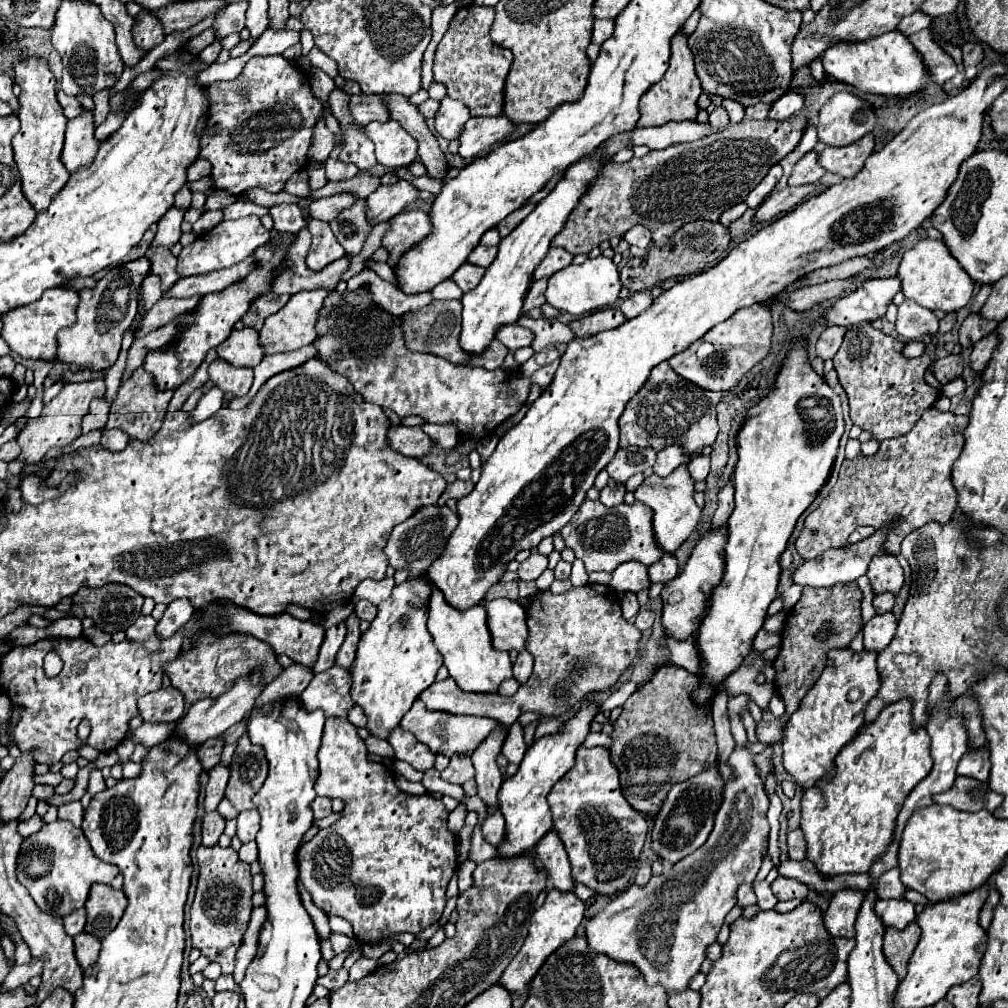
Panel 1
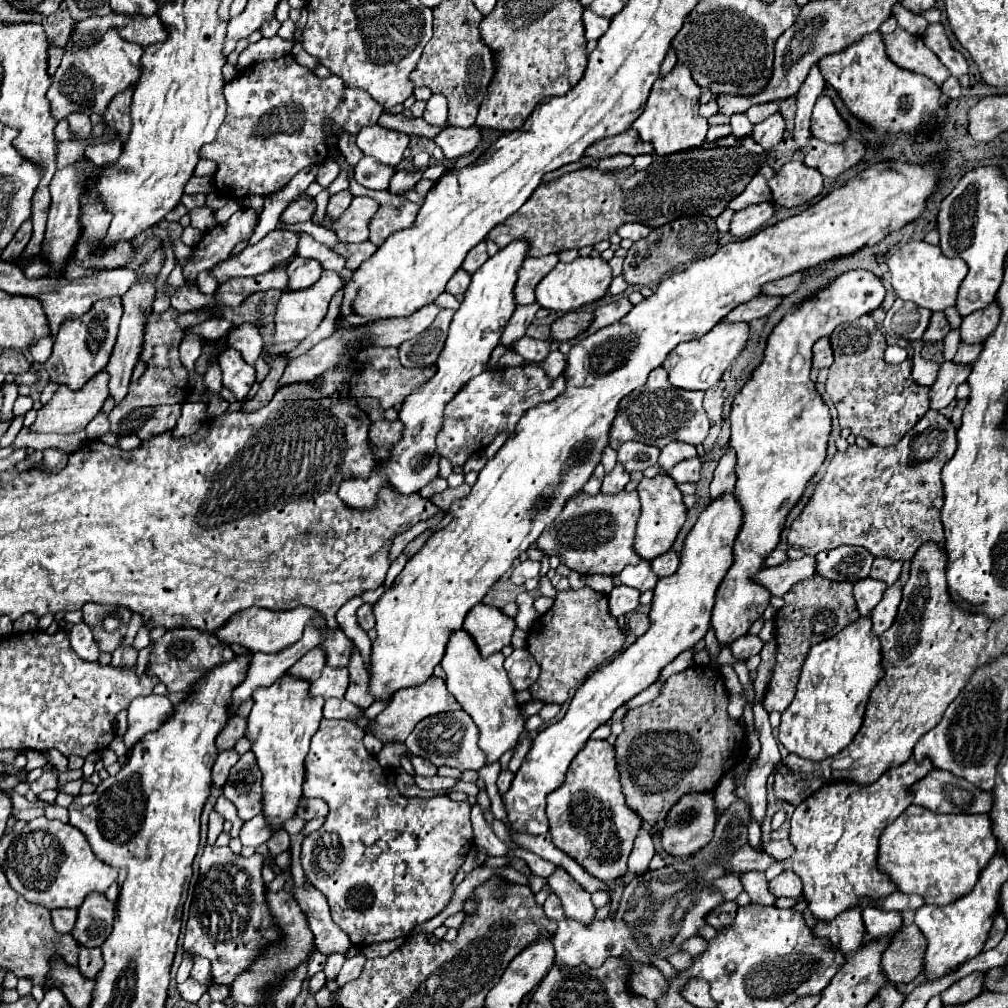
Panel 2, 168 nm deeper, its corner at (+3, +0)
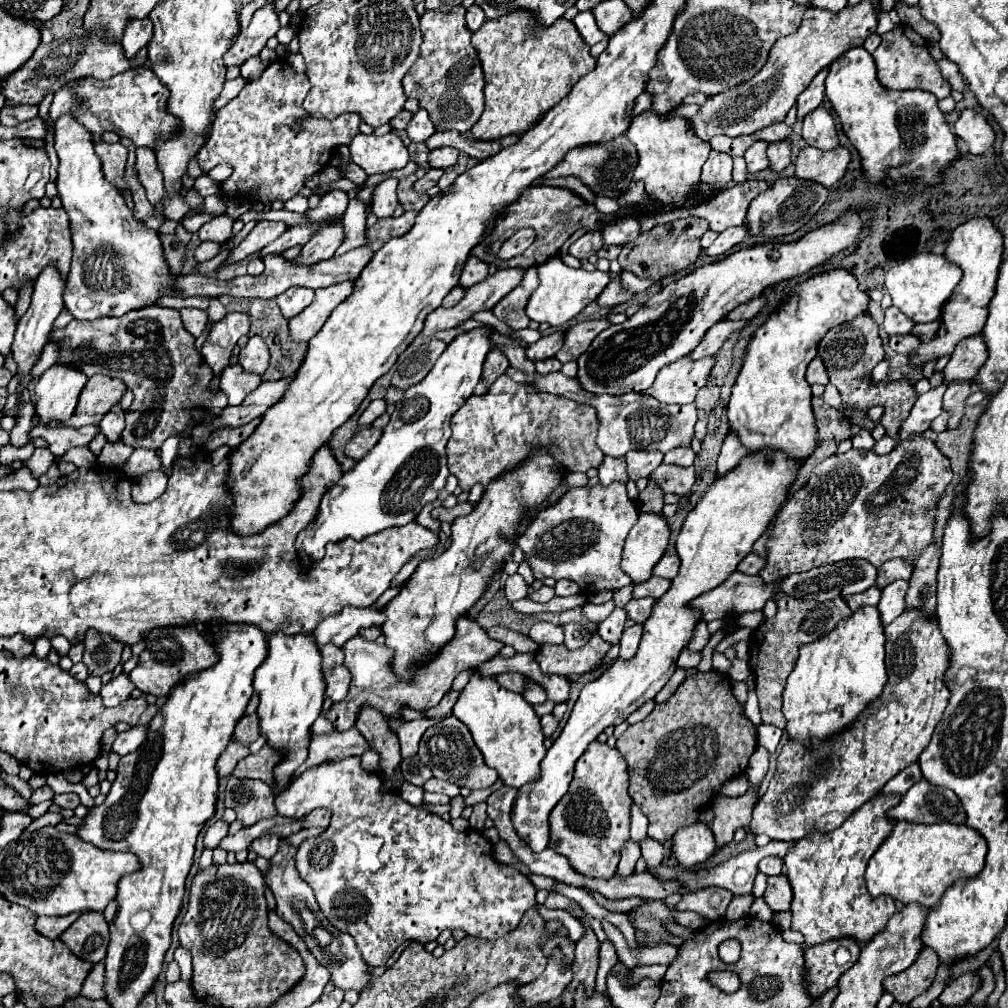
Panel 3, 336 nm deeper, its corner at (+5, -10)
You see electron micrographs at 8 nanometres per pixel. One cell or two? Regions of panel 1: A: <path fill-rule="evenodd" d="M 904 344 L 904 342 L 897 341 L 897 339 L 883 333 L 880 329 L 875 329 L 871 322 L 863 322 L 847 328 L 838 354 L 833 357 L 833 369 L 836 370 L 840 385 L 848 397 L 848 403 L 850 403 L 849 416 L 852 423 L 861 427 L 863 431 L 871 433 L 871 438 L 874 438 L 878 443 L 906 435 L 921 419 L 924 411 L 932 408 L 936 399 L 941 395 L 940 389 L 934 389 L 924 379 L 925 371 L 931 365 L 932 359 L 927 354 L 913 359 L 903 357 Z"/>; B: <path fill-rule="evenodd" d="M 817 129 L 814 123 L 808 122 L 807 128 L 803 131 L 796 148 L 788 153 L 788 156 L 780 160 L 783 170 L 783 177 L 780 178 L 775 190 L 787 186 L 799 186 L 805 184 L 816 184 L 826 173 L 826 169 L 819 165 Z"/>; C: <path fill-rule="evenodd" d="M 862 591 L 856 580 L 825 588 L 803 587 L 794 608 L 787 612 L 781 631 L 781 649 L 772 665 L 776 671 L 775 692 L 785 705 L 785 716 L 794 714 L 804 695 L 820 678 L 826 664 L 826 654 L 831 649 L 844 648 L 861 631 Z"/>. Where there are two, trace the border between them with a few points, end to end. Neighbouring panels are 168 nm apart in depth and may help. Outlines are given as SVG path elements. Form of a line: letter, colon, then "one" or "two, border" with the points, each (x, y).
A: one
B: two, border (816, 150), (810, 150), (791, 169), (786, 182), (789, 185)
C: one

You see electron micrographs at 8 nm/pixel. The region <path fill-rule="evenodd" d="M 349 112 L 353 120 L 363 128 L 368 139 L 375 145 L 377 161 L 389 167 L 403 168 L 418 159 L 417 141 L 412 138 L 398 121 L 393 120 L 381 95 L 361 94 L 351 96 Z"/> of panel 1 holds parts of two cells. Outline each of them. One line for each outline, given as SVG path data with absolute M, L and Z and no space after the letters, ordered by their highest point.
M376 94L351 96L349 112L352 114L353 120L359 125L359 128L366 127L372 121L385 123L392 119L382 96Z
M372 121L363 129L375 145L375 154L380 164L403 168L418 159L416 139L412 138L398 121Z

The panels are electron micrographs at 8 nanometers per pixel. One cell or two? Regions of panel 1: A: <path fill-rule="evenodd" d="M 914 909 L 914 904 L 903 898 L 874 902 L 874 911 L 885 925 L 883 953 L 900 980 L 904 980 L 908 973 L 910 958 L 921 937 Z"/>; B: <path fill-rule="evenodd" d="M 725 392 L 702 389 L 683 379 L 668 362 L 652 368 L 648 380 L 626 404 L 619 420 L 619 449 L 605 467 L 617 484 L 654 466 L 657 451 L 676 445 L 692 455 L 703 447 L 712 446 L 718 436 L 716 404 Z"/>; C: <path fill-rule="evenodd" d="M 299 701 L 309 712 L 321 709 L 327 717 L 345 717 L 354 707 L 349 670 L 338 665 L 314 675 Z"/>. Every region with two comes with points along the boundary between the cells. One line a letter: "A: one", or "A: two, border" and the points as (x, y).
A: two, border (914, 922), (912, 921), (900, 929), (891, 926), (885, 928)
B: two, border (619, 448), (628, 445), (650, 446), (656, 451)
C: one

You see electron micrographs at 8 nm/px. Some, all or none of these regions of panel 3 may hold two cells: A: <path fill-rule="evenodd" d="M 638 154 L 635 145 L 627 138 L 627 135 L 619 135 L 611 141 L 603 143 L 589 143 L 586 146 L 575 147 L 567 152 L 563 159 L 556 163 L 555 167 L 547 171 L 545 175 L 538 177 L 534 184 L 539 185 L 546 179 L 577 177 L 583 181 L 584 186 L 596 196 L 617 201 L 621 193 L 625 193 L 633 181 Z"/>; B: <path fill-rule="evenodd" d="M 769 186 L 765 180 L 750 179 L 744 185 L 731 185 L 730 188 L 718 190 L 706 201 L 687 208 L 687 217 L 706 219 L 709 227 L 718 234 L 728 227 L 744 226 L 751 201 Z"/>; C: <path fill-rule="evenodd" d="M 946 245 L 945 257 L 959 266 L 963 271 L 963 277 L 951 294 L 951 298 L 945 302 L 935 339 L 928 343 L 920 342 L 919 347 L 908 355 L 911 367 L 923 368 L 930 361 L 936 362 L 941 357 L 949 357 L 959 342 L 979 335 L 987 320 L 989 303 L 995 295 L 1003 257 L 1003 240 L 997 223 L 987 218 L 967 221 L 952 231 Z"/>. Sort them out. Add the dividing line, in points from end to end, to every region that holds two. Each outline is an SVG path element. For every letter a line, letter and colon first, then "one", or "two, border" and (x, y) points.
A: one
B: one
C: one

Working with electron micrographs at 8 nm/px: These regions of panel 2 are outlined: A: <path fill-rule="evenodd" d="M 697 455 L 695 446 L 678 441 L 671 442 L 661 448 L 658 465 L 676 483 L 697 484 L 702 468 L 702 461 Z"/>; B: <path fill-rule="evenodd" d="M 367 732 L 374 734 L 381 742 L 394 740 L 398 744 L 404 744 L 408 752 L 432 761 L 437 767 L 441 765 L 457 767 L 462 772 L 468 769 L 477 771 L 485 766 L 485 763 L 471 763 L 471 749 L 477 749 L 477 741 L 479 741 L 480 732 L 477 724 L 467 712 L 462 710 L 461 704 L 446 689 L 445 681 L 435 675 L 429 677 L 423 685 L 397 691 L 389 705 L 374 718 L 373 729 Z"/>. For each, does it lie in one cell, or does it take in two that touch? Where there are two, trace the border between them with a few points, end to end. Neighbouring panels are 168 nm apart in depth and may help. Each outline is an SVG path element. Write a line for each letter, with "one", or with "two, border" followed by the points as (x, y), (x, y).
A: two, border (696, 456), (684, 458), (670, 473)
B: two, border (461, 710), (444, 711), (425, 716), (410, 731), (404, 743)

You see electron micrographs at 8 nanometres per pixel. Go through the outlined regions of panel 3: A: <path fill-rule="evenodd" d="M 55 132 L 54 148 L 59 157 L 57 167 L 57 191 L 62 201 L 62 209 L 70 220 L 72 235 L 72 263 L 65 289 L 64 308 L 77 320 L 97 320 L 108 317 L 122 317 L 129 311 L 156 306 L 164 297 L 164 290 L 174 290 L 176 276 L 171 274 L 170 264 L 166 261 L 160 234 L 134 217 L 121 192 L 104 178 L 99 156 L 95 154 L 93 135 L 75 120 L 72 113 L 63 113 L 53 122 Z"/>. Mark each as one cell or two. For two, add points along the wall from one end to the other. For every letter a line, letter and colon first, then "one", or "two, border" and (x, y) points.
A: one

